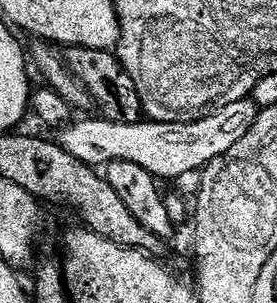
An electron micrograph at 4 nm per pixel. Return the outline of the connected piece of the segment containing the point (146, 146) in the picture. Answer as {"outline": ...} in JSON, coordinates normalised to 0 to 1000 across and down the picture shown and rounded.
{"outline":[[[903,323],[834,337],[834,350],[805,350],[787,370],[690,403],[538,396],[502,409],[433,409],[390,389],[267,393],[217,426],[213,472],[242,508],[325,548],[375,548],[419,528],[487,535],[585,597],[639,594],[650,581],[682,581],[697,564],[708,571],[736,558],[776,521],[819,508],[819,495],[834,495],[834,482],[848,482],[848,469],[863,469],[906,416],[921,416],[931,366],[924,327]]]}

